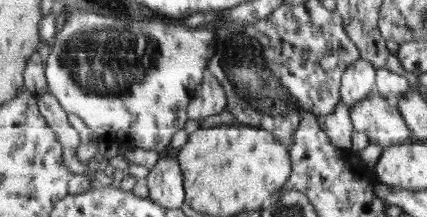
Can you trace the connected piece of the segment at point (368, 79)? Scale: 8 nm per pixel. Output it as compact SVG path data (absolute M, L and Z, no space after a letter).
M360 57L345 72L341 82L341 100L349 107L375 94L377 68Z

